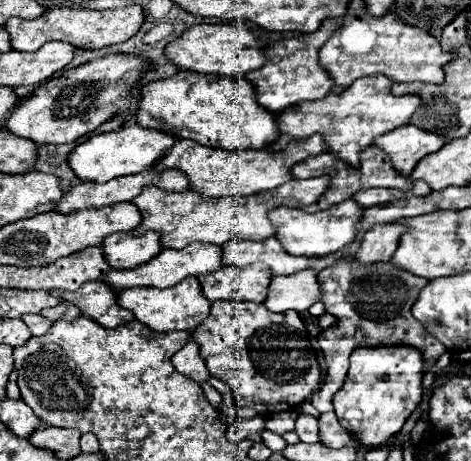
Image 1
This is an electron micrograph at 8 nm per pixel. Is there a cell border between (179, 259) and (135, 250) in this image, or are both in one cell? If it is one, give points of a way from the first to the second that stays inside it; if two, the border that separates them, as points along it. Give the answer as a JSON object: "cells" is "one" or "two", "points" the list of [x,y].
{"cells":"two","points":[[110,269],[126,270],[138,268],[149,262],[151,258],[157,256],[162,249]]}

